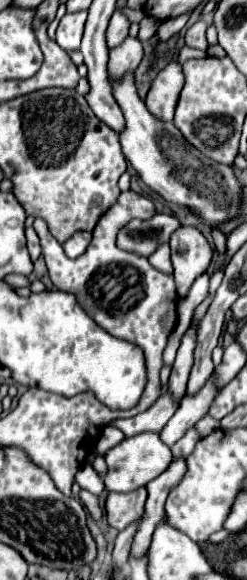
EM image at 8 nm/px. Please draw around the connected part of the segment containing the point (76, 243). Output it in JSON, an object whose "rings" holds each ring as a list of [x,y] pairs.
{"rings":[[[76,232],[76,236],[72,236],[70,240],[66,240],[64,244],[64,252],[70,258],[78,258],[86,252],[86,248],[92,242],[92,232]]]}

